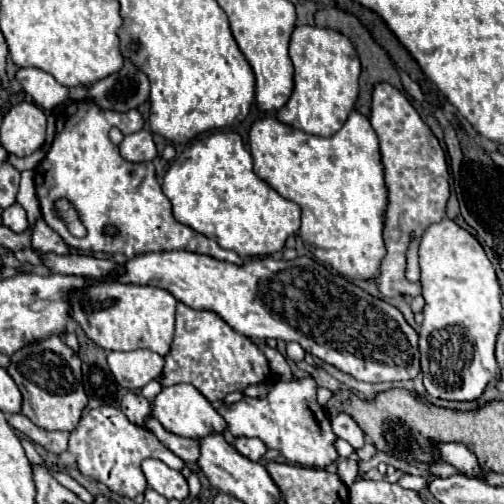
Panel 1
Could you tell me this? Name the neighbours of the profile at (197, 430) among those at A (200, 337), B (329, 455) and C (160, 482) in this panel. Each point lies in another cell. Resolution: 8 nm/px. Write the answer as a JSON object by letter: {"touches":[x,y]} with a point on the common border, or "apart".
{"A":{"touches":[193,386]},"B":{"touches":[224,420]},"C":"apart"}

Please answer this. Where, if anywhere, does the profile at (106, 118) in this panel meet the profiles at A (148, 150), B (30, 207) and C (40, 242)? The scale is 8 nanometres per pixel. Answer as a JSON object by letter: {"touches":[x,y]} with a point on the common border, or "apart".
{"A":{"touches":[131,161]},"B":{"touches":[36,191]},"C":{"touches":[55,231]}}

